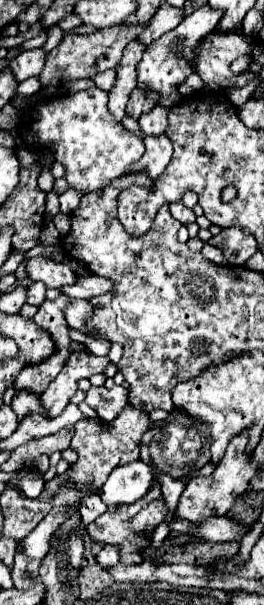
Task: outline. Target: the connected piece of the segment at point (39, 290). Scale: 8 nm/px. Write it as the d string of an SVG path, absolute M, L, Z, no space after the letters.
M32 282L28 286L28 304L40 306L46 300L46 286L44 282Z

